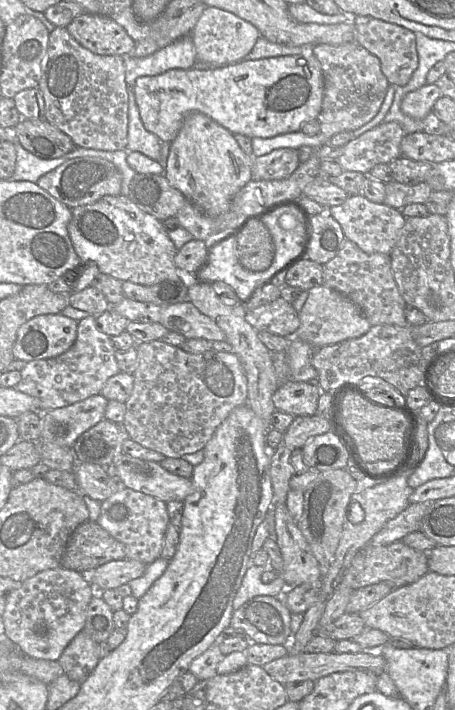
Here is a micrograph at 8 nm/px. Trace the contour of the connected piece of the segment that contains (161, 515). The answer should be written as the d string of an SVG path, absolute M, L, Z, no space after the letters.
M126 487L101 502L100 515L96 522L125 546L127 559L149 565L161 555L170 521L165 502Z

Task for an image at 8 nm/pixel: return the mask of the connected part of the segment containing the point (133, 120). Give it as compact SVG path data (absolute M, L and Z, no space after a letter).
M127 85L128 96L128 151L137 151L151 159L159 161L161 151L161 141L153 133L147 131L141 121L139 111L135 101L133 86Z

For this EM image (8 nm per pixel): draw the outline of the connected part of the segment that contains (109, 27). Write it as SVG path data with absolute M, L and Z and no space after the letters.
M83 13L66 27L84 48L98 55L128 55L136 42L112 18Z

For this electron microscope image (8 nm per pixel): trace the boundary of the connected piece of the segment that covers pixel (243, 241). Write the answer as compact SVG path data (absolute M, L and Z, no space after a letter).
M250 220L237 235L236 256L241 266L251 272L262 272L271 266L275 246L263 221Z

